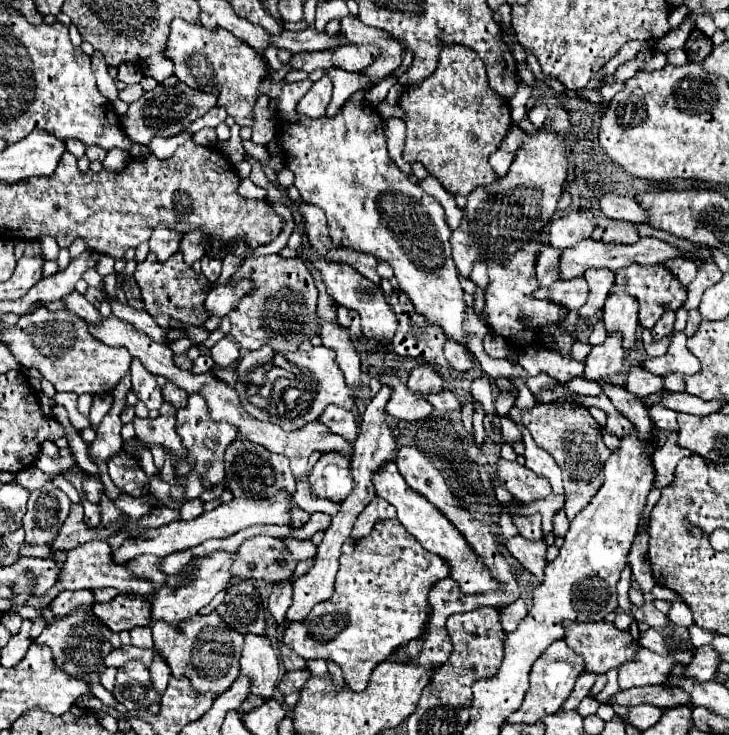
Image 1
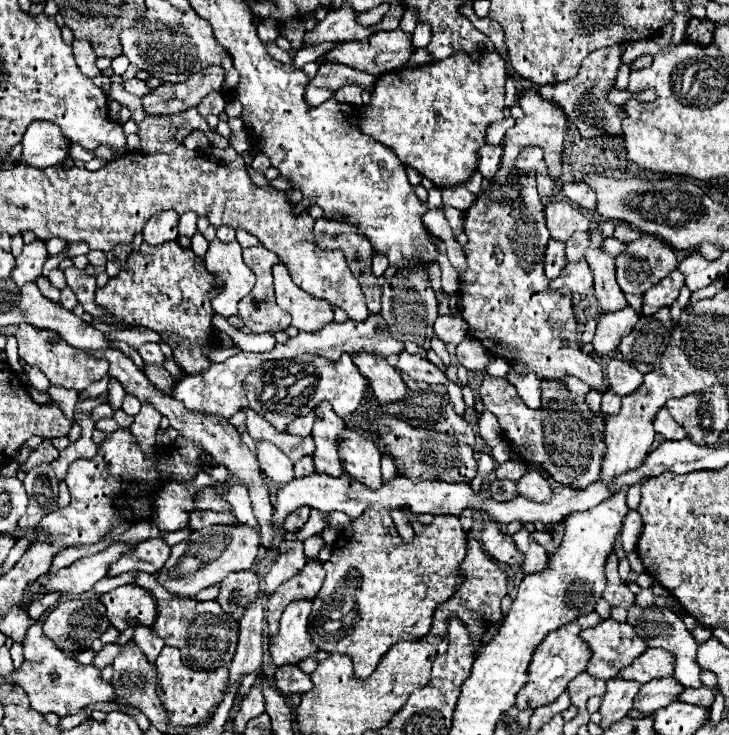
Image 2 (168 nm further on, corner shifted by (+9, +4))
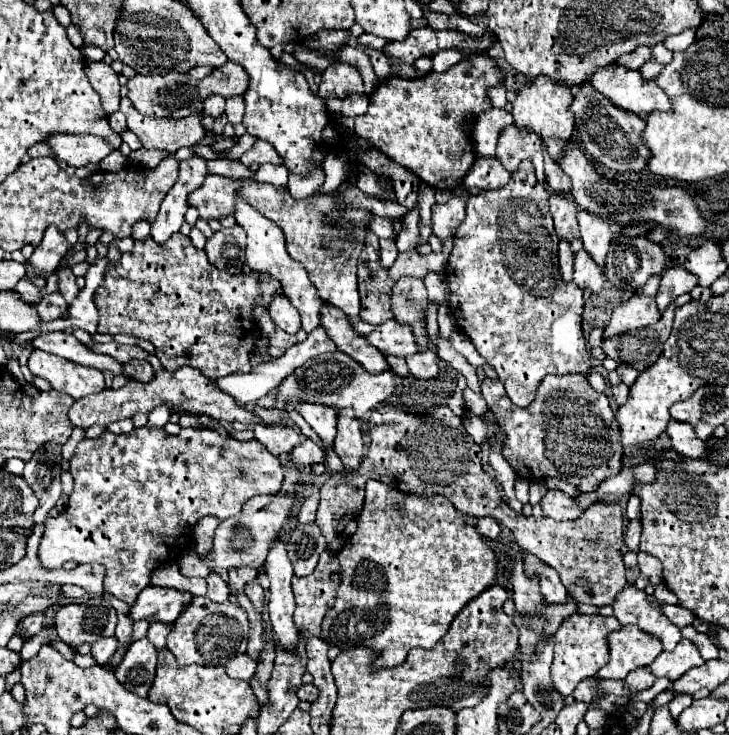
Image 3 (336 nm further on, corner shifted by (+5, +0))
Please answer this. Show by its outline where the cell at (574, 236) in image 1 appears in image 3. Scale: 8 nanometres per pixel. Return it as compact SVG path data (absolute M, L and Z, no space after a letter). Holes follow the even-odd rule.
M552 194L550 196L550 214L554 218L554 226L556 226L556 234L568 242L572 242L574 238L580 238L580 230L578 230L578 208L574 204L574 200L566 198L566 196L558 196Z

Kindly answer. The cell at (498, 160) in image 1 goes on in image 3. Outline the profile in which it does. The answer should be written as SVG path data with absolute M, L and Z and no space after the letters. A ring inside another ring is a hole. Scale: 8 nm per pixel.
M478 158L474 162L474 168L466 174L464 188L480 188L480 190L496 190L506 186L510 180L510 174L506 168L502 168L498 158Z

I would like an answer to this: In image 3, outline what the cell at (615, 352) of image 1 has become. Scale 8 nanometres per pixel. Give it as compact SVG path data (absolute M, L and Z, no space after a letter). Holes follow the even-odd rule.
M632 296L628 302L620 304L612 312L610 324L604 328L604 338L618 336L622 332L628 332L630 328L644 328L654 324L660 318L660 312L656 308L654 298L646 296Z

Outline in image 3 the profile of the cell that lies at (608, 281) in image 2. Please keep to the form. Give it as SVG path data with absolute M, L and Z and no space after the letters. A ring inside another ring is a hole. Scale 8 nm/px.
M584 210L578 212L578 224L580 224L580 236L584 242L584 250L594 258L600 270L606 268L606 256L610 252L610 242L614 238L608 222L602 218L588 214Z

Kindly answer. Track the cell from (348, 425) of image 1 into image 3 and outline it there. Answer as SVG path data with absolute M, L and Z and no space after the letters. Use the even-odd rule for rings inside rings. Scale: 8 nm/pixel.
M258 424L254 428L254 436L274 456L290 452L296 444L300 444L306 438L302 432L298 432L296 426L264 426L264 424Z

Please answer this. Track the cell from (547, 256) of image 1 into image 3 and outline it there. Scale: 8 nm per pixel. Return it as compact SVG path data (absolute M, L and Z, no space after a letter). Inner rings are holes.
M560 240L560 252L558 252L558 258L560 258L562 280L564 280L564 282L570 282L570 280L572 280L572 266L574 266L574 254L572 254L572 250L570 250L570 242Z

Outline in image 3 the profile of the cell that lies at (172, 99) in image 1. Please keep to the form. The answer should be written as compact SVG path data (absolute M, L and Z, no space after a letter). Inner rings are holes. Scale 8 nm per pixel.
M228 60L224 66L214 68L210 76L200 80L196 90L202 100L212 94L218 94L224 98L242 96L242 92L246 90L246 72L242 72L240 64L234 64Z

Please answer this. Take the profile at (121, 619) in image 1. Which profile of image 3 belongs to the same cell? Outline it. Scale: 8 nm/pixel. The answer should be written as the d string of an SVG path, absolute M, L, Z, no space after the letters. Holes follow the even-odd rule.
M146 586L140 594L138 600L130 606L128 618L138 622L162 622L162 624L172 624L182 608L192 600L192 594L172 590L172 588L160 588L160 586Z

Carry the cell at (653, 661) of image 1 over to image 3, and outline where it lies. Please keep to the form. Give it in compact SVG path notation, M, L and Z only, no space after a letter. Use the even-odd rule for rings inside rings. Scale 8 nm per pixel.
M680 640L678 646L674 648L674 652L662 652L650 666L646 666L646 670L650 674L654 674L654 678L668 678L668 680L676 680L678 676L682 676L682 672L700 666L704 660L698 652L698 648L690 642L690 640Z

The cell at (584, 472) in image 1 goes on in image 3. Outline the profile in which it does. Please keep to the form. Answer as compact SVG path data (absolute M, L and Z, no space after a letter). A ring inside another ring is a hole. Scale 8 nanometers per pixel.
M584 374L546 376L536 390L536 398L526 408L512 404L500 380L486 378L482 382L482 396L504 432L502 454L518 476L528 480L544 480L548 476L554 476L570 482L578 492L592 492L602 480L622 470L622 448L618 448L618 424L614 424L614 410L610 408L606 394L594 392L590 388Z

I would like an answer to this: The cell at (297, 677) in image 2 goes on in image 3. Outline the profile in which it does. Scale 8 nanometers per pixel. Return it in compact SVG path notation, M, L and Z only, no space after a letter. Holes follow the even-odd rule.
M302 684L302 686L296 690L296 696L298 696L300 700L312 702L312 700L316 700L316 696L318 696L318 688L316 688L314 684Z

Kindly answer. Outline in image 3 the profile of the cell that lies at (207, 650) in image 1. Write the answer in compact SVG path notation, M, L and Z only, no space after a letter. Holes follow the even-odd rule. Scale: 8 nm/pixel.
M194 596L184 608L166 638L166 648L176 656L180 666L200 664L200 666L226 666L226 662L238 654L246 652L248 644L248 616L232 602L212 602L208 596Z

